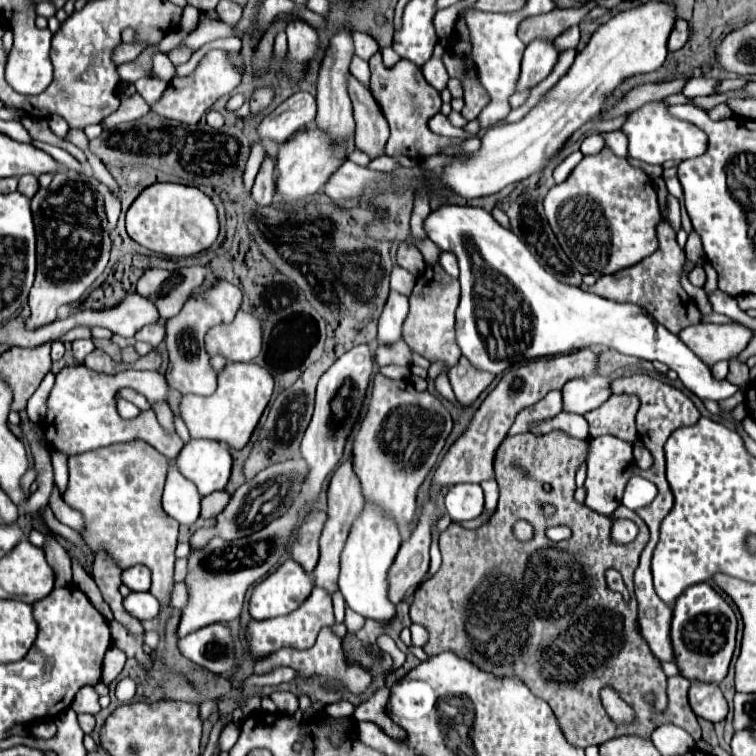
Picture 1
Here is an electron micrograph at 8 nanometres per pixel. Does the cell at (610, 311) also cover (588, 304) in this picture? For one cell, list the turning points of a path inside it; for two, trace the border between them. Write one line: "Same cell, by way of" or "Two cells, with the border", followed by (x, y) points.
Same cell, by way of (599, 309)

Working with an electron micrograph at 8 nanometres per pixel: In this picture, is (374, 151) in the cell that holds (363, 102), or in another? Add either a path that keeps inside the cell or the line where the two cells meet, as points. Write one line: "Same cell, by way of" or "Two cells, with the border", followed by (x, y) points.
Same cell, by way of (370, 125)

